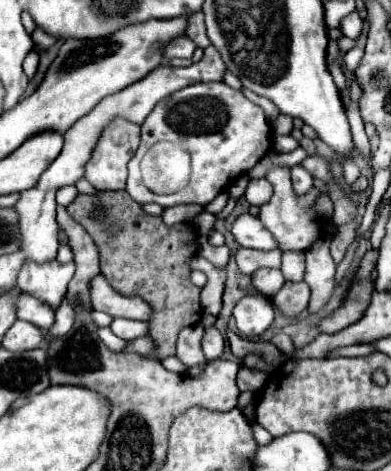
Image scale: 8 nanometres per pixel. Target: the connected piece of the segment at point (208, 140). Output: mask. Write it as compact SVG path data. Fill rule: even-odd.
M201 82L185 86L173 92L169 98L163 98L155 110L149 112L141 124L141 144L135 156L129 160L129 178L127 192L137 202L157 202L161 206L175 204L209 204L219 192L223 192L235 178L247 174L265 154L271 150L271 126L263 114L263 108L245 98L243 92L233 90L225 82ZM169 140L183 144L191 154L191 180L189 184L167 196L153 194L141 182L139 162L147 148L155 142Z

